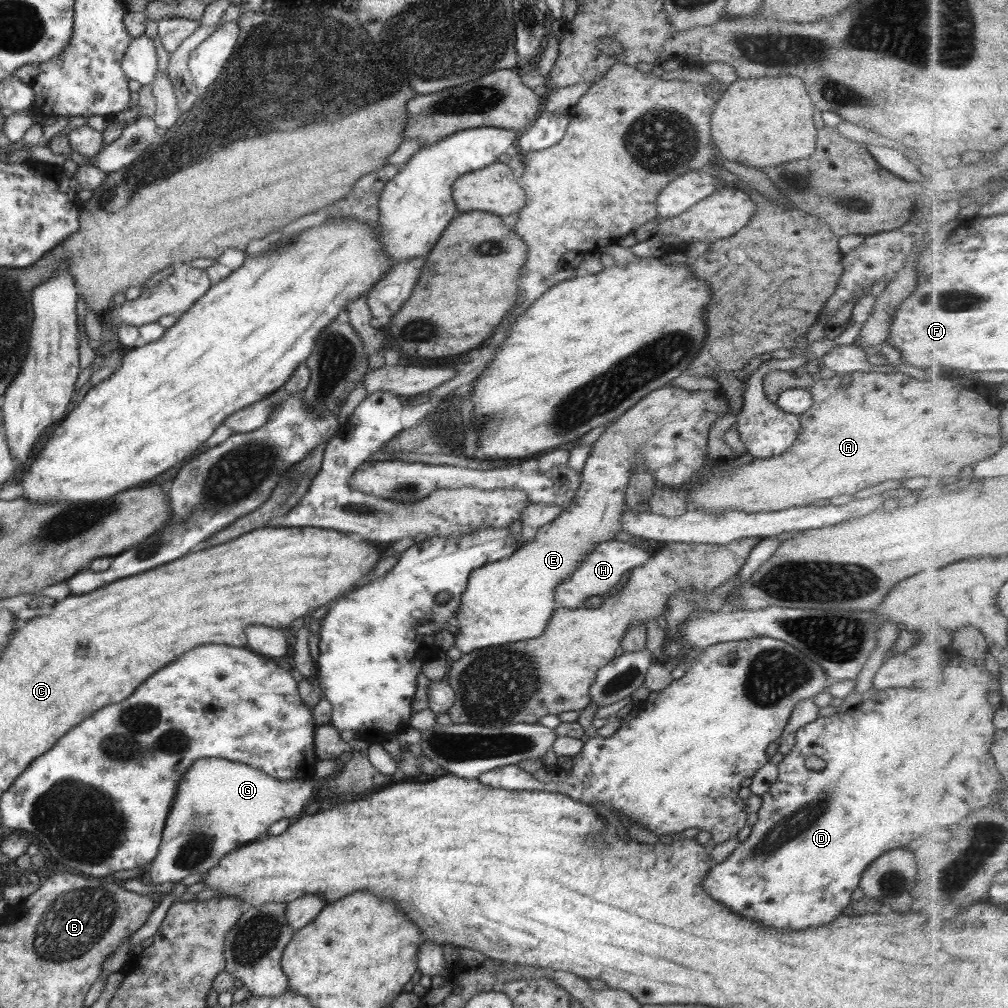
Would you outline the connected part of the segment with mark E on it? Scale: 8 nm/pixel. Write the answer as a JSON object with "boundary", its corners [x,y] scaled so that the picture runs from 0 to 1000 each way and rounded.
{"boundary":[[[662,381],[638,393],[637,397],[624,407],[620,407],[604,424],[600,425],[592,437],[586,440],[585,448],[575,467],[574,482],[570,492],[566,494],[566,500],[559,503],[551,516],[536,522],[528,536],[512,544],[503,554],[481,559],[465,567],[461,586],[457,588],[455,604],[449,613],[453,620],[453,628],[450,629],[451,643],[457,647],[457,650],[475,643],[482,644],[500,637],[515,637],[515,635],[523,635],[539,629],[543,616],[552,603],[549,595],[551,582],[557,576],[561,576],[570,566],[572,561],[576,561],[580,551],[586,549],[590,541],[608,536],[610,529],[615,527],[616,509],[618,509],[620,496],[619,486],[622,485],[626,463],[630,459],[638,459],[640,465],[648,471],[651,480],[659,484],[677,487],[686,478],[697,472],[701,466],[699,451],[703,438],[701,435],[703,424],[709,416],[715,414],[715,410],[724,409],[717,390],[715,385],[680,387]]]}

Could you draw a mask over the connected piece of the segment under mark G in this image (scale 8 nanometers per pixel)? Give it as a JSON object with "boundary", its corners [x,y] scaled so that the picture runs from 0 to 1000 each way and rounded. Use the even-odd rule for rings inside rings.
{"boundary":[[[222,753],[193,754],[186,767],[176,776],[176,786],[174,786],[168,809],[164,812],[155,848],[149,855],[150,861],[147,865],[149,876],[153,878],[164,875],[176,876],[186,869],[203,866],[214,859],[217,852],[224,849],[227,844],[256,833],[255,829],[263,829],[265,821],[271,815],[299,808],[299,803],[311,781],[309,775],[277,776],[259,767],[257,763]]]}

